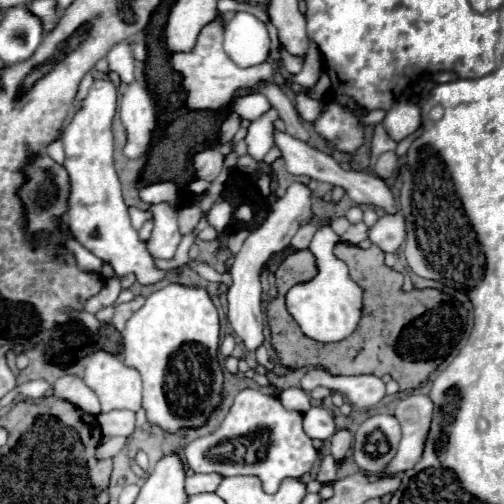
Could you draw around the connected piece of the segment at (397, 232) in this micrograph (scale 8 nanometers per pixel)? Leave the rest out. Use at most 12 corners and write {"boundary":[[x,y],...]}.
{"boundary":[[400,212],[382,214],[370,242],[396,252],[406,238]]}

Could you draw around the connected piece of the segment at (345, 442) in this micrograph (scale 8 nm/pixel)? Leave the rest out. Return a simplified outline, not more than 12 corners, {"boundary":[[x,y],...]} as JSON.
{"boundary":[[338,430],[330,440],[330,454],[342,464],[352,446],[352,434]]}

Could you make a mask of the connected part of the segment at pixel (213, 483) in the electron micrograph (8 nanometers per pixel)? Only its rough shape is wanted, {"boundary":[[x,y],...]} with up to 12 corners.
{"boundary":[[192,474],[186,478],[186,494],[214,492],[222,476]]}

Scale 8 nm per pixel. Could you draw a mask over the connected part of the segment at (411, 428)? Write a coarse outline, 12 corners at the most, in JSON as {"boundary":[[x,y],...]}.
{"boundary":[[424,394],[398,400],[398,452],[370,482],[414,468],[434,404]]}

